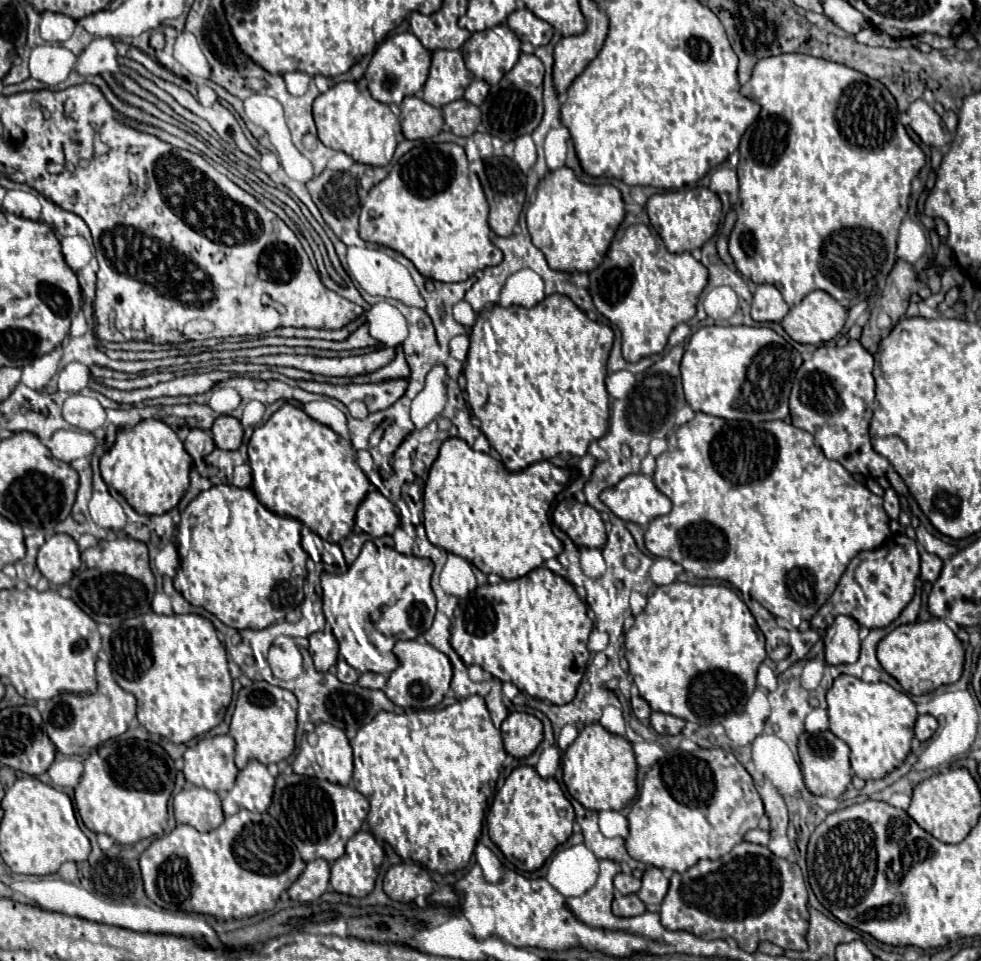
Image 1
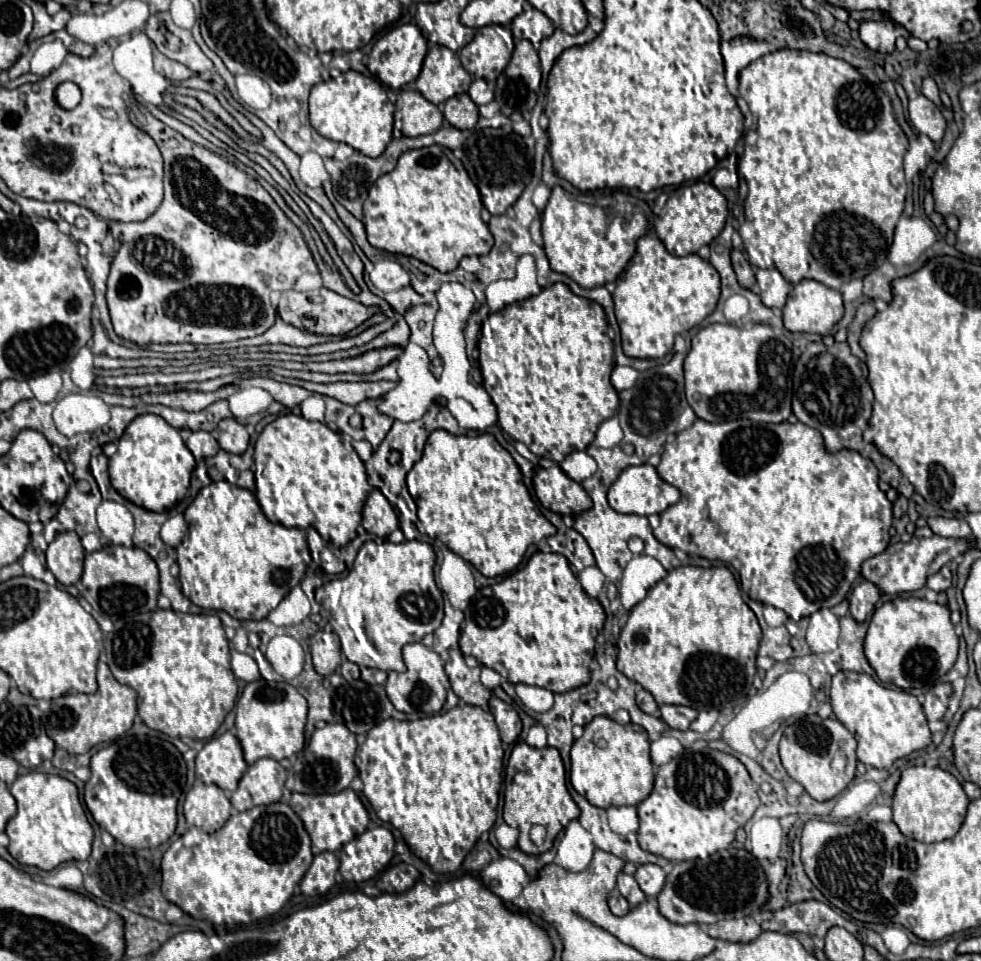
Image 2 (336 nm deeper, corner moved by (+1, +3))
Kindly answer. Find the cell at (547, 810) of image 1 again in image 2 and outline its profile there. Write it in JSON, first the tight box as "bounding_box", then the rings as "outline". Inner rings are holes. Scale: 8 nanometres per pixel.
{"bounding_box":[503,742,579,854],"outline":[[[517,742],[517,746],[513,748],[511,752],[511,758],[509,758],[509,764],[507,764],[507,770],[505,770],[505,806],[503,806],[503,820],[509,824],[509,826],[517,826],[521,830],[519,834],[519,848],[527,854],[541,854],[541,852],[547,852],[551,846],[553,846],[553,840],[557,838],[557,834],[571,822],[579,816],[579,808],[577,804],[573,802],[569,790],[567,790],[567,782],[565,782],[565,766],[563,766],[563,760],[559,756],[559,750],[557,748],[551,748],[551,746],[545,746],[545,748],[533,748],[525,742]],[[533,824],[543,824],[547,828],[547,838],[541,846],[535,846],[531,840],[529,840],[529,830]]]}

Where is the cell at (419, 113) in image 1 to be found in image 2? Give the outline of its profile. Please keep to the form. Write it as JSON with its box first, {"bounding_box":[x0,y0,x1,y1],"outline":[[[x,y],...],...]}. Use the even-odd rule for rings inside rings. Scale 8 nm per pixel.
{"bounding_box":[393,90,443,137],"outline":[[[415,90],[402,91],[395,104],[393,137],[423,136],[439,130],[443,124],[441,110]]]}

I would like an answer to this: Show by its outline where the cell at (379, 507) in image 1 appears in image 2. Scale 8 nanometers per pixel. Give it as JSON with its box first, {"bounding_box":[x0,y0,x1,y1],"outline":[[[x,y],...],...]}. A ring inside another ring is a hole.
{"bounding_box":[363,490,399,538],"outline":[[[373,490],[369,494],[369,498],[365,500],[365,506],[363,506],[363,528],[369,534],[381,536],[381,538],[389,536],[393,530],[399,528],[399,518],[397,518],[395,510],[391,508],[389,500],[379,490]]]}

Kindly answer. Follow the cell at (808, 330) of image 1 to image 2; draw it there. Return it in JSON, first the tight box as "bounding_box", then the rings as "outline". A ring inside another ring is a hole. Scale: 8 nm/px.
{"bounding_box":[783,280,843,334],"outline":[[[801,280],[793,284],[787,304],[783,306],[783,322],[789,332],[829,334],[843,316],[841,292],[827,288],[817,280]]]}

